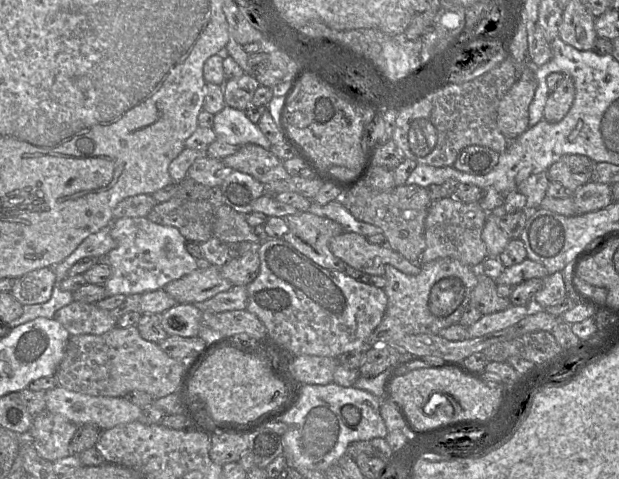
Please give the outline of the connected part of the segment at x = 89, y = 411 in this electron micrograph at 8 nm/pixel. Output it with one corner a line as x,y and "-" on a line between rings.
56,386
46,391
45,402
48,411
64,416
75,425
94,424
102,431
122,423
136,421
141,413
141,407
131,403
122,396
93,396
71,391
61,386

